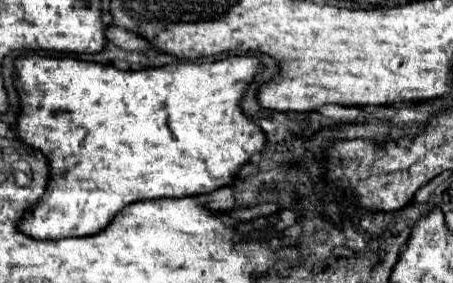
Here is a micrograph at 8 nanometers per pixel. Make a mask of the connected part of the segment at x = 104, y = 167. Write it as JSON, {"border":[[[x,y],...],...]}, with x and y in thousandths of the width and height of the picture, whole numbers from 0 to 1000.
{"border":[[[55,194],[42,208],[42,258],[38,258],[38,314],[46,343],[46,413],[38,428],[38,470],[46,498],[60,512],[91,527],[113,569],[113,640],[104,682],[86,703],[73,746],[60,753],[46,781],[46,809],[68,830],[73,845],[139,845],[139,837],[196,837],[227,816],[249,767],[272,746],[280,724],[316,710],[316,703],[347,703],[347,696],[417,696],[417,689],[453,689],[470,682],[497,654],[514,654],[514,633],[528,618],[536,583],[554,569],[558,548],[581,541],[589,519],[589,477],[563,442],[532,378],[536,336],[545,307],[558,293],[563,265],[581,251],[581,223],[567,201],[519,194],[497,201],[483,216],[453,216],[453,223],[377,223],[360,237],[329,237],[311,251],[267,251],[249,230],[179,216],[161,201],[91,201],[91,194]]]}

